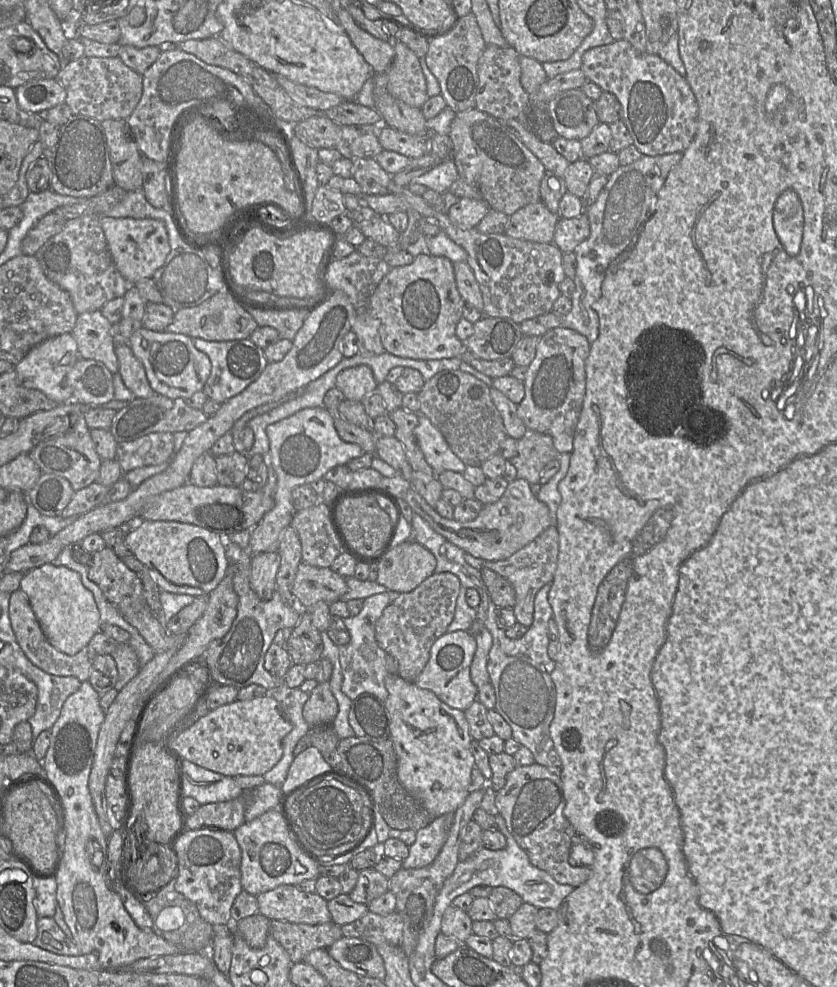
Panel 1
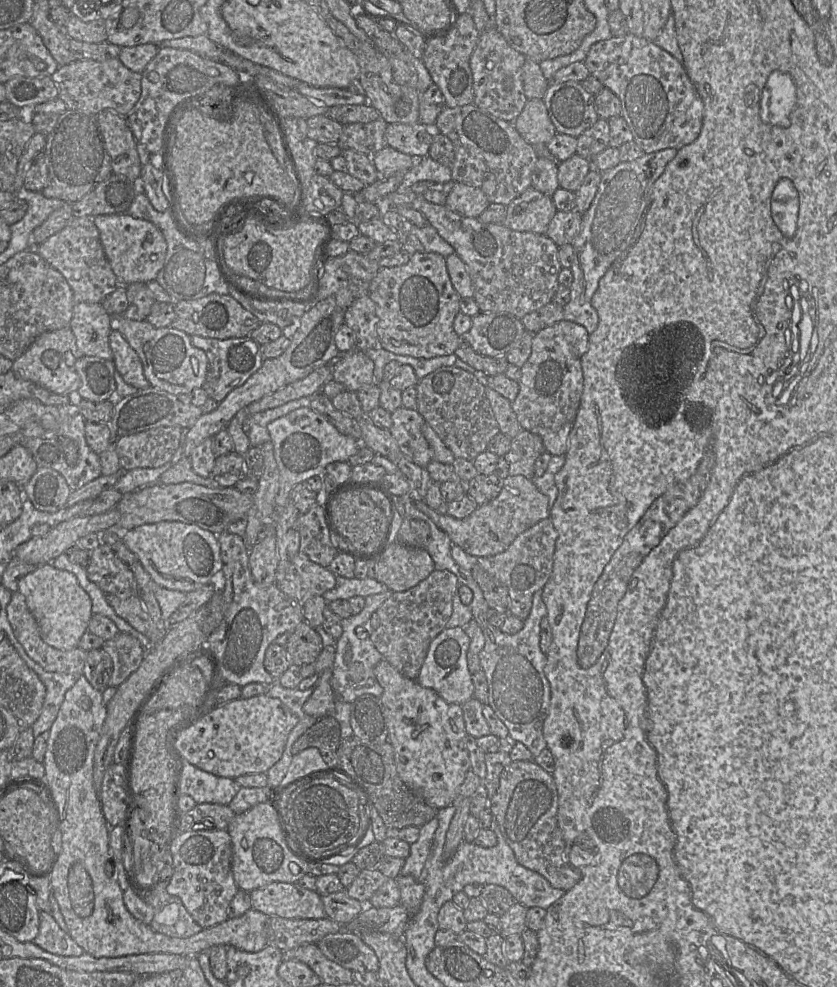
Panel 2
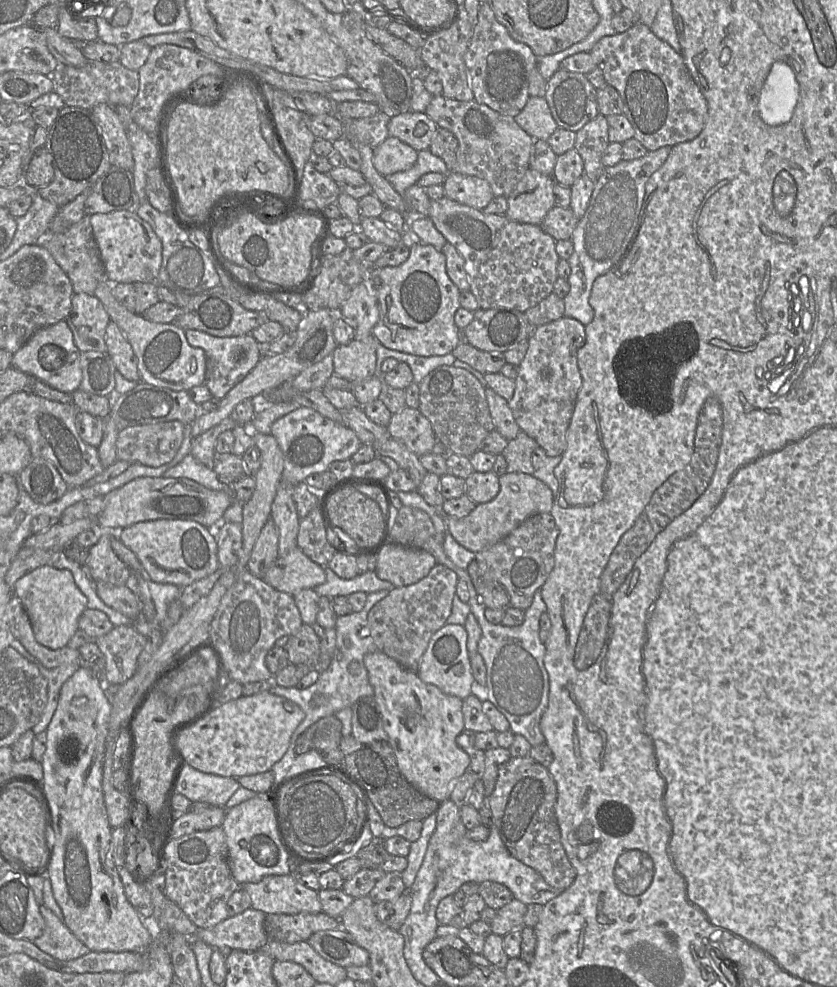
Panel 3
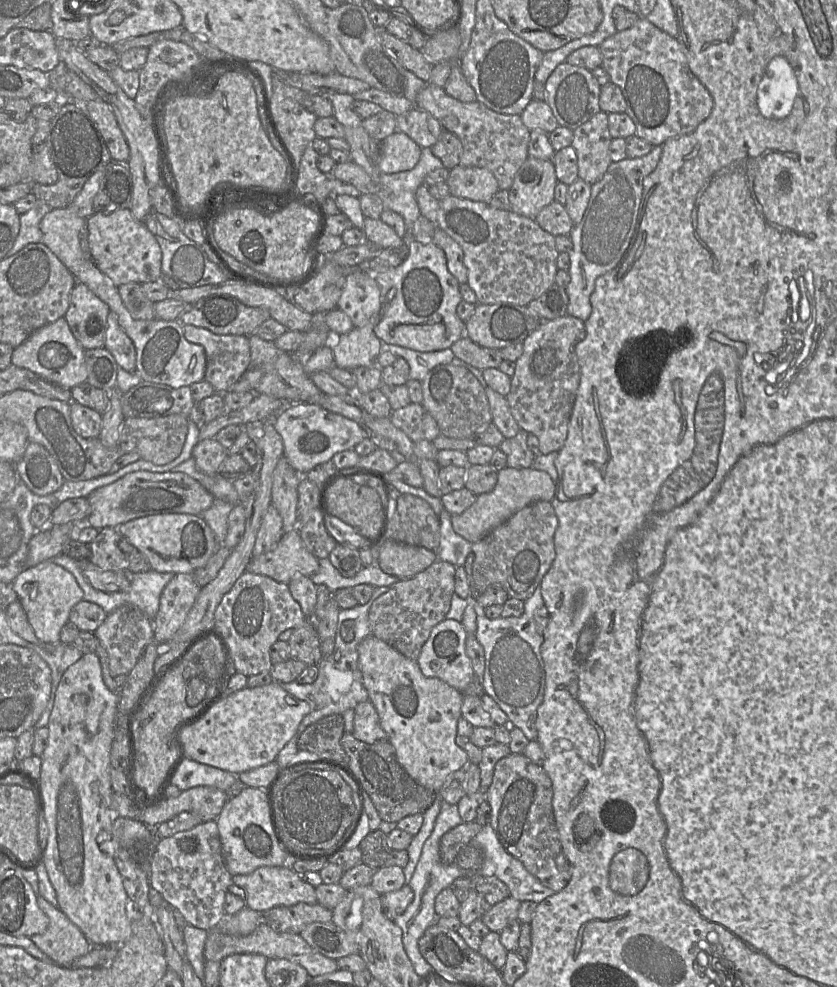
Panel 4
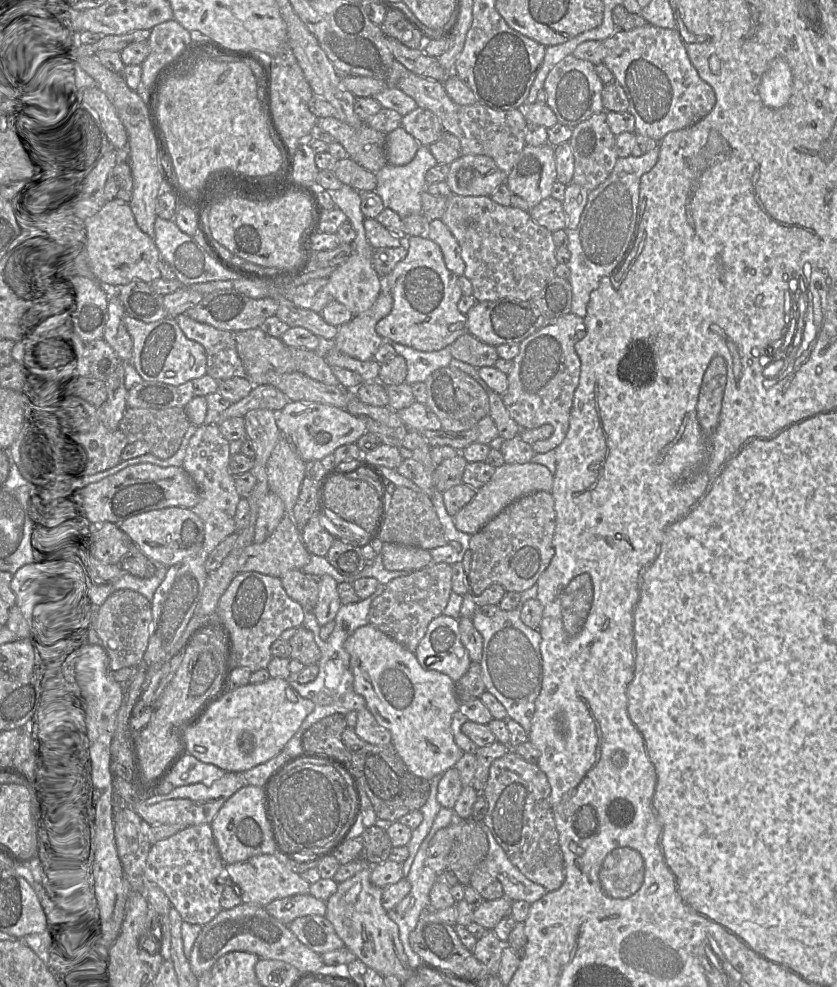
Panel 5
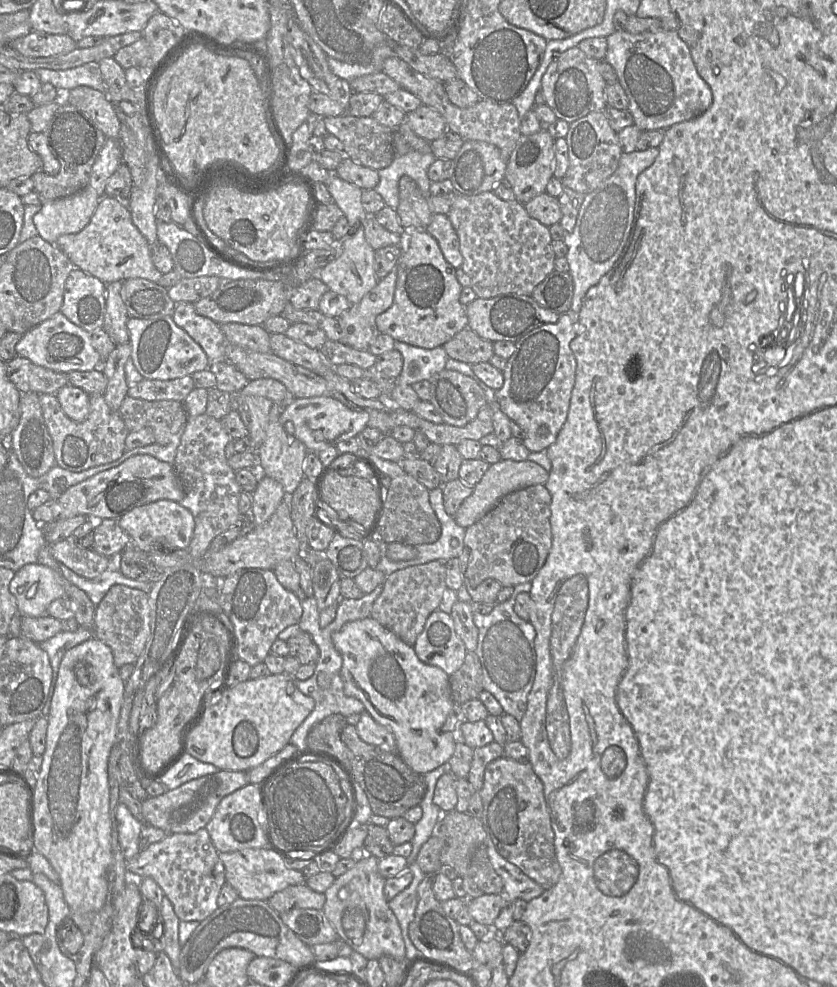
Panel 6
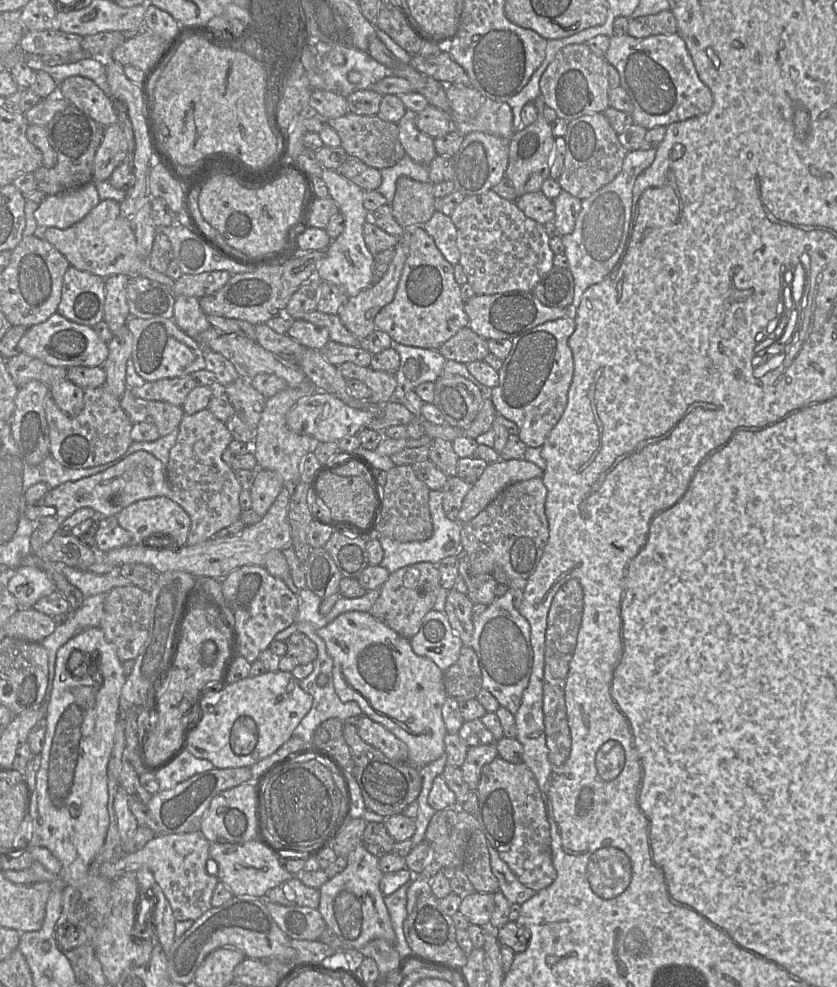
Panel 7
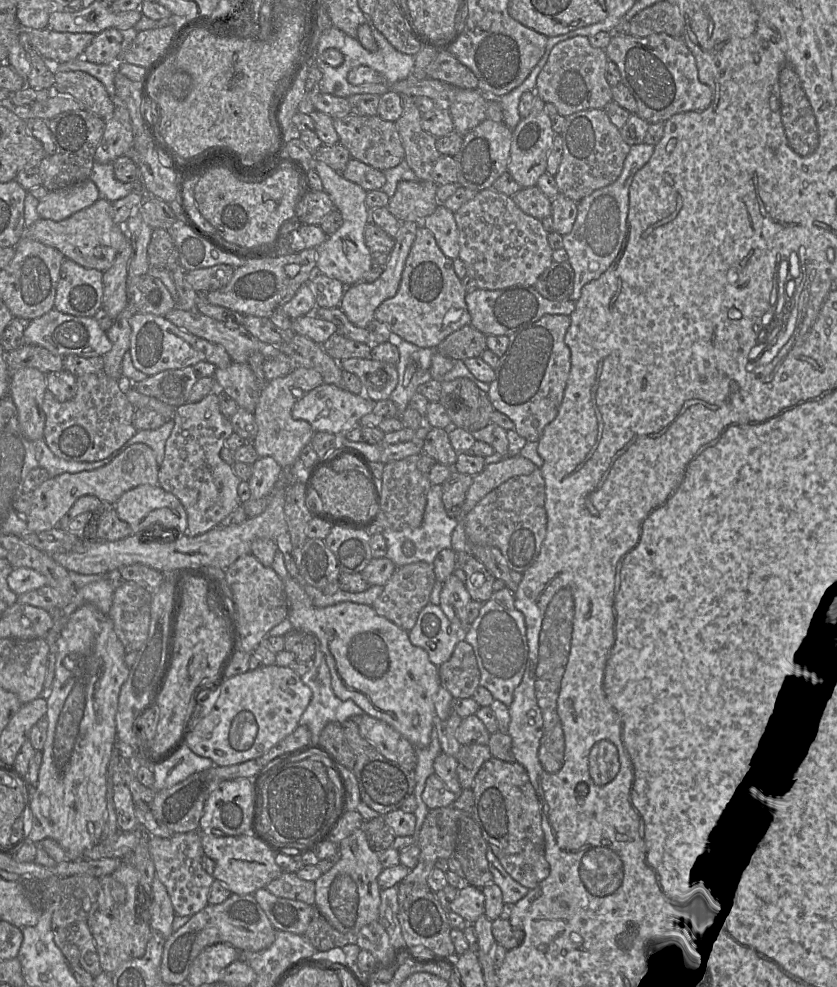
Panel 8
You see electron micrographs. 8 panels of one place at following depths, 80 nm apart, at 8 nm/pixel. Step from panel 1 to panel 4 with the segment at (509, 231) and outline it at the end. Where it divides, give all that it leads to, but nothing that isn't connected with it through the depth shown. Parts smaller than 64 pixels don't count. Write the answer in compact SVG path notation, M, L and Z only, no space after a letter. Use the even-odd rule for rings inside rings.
M528 156L508 190L511 211L535 219L545 206L554 201L557 182L551 160Z

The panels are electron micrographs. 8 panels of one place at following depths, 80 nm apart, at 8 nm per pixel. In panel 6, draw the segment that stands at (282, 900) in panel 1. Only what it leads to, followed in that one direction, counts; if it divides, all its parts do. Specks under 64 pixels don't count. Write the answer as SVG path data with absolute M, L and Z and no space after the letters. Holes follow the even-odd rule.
M267 847L219 852L219 859L224 865L226 884L231 885L243 899L267 901L288 886L305 884L306 878L301 871L288 868L283 857Z

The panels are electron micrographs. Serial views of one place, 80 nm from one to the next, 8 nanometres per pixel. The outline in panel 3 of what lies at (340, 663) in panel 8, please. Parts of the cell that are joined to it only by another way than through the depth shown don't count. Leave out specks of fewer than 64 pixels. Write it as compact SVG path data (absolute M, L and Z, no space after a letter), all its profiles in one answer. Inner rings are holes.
M377 650L364 656L368 679L374 689L374 699L379 706L383 727L388 735L398 768L404 778L425 796L439 803L448 800L455 781L470 766L470 758L458 747L457 737L465 729L462 713L463 699L443 693L433 684L423 682L416 672L408 671L395 660Z

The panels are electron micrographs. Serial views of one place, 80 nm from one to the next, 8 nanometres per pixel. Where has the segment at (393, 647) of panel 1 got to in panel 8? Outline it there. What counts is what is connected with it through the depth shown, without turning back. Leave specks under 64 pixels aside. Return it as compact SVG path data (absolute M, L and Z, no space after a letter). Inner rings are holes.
M416 562L396 567L372 607L380 616L390 620L401 629L410 631L415 625L420 611L430 603L430 595L435 582L433 563Z

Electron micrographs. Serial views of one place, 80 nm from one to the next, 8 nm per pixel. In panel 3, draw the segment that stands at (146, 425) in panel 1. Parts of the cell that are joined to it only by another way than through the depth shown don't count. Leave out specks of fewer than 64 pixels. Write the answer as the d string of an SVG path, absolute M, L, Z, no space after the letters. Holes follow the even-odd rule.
M145 382L111 400L110 416L113 418L119 431L133 426L157 424L178 420L183 424L192 424L199 414L197 405L189 396L188 391L173 391L168 388L155 387Z

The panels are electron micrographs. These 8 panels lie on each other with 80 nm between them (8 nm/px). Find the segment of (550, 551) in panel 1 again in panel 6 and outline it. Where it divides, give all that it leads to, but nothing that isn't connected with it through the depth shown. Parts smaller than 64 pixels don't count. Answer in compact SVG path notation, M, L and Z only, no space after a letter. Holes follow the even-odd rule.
M543 484L532 485L517 491L514 491L506 496L504 496L497 505L491 509L484 517L478 520L476 523L465 529L464 544L465 547L470 549L470 559L468 562L466 576L469 579L469 583L472 587L476 587L481 584L486 579L495 579L503 587L515 587L518 584L531 582L534 577L538 574L542 566L544 565L547 556L551 549L552 544L552 533L551 533L551 523L550 523L550 504L551 504L551 494L549 490Z

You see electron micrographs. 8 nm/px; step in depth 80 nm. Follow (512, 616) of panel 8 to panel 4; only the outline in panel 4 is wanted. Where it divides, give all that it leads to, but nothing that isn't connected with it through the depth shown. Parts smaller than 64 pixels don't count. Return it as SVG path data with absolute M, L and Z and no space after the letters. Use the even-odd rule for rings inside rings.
M540 585L524 601L524 613L519 617L488 619L484 607L475 600L469 603L472 603L476 612L476 638L484 649L484 692L505 712L513 726L519 728L529 741L536 741L537 709L545 691L545 667L541 656L543 636L537 633L533 624L534 612L544 605Z

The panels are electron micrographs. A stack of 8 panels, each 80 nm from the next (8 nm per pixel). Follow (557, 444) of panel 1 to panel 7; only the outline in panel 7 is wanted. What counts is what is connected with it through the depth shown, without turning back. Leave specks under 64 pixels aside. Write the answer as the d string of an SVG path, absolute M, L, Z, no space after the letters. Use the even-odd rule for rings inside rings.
M565 316L542 323L512 339L510 353L498 371L499 383L491 389L496 413L518 426L518 436L528 447L542 447L565 411L574 373L568 342L575 326L573 316Z

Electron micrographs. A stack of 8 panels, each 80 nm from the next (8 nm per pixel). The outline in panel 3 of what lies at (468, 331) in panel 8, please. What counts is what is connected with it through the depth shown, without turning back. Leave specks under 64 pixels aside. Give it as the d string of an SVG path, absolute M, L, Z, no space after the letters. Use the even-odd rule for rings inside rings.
M463 340L453 349L452 354L456 359L469 364L483 375L500 372L506 363L502 352L482 351Z

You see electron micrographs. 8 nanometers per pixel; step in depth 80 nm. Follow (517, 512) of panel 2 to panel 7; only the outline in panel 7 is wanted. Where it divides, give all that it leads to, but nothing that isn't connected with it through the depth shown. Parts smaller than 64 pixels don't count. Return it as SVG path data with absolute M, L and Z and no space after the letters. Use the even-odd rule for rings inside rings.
M526 459L498 460L488 463L479 479L464 497L457 516L461 524L476 517L507 486L524 480L542 477L543 470Z

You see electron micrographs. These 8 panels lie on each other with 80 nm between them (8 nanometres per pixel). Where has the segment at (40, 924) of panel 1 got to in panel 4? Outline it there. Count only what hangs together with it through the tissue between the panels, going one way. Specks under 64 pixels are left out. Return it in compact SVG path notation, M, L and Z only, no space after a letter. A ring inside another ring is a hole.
M37 895L40 909L49 918L49 927L43 934L33 935L31 941L55 964L69 966L86 955L91 944L80 929L57 907Z

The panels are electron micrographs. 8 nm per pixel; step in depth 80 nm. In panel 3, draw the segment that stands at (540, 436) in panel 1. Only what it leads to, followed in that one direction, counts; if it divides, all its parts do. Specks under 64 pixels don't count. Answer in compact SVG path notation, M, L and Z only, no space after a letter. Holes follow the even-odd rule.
M520 429L518 435L508 441L501 453L507 462L507 472L522 472L532 475L535 468L532 465L531 456L537 446L536 440Z

